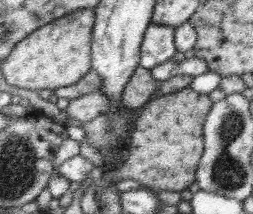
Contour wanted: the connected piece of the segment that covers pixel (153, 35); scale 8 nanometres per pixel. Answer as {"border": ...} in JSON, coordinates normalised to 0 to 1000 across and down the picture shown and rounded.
{"border":[[[593,98],[573,182],[557,210],[553,313],[601,322],[664,285],[700,243],[692,215],[692,131],[672,117],[617,117]]]}

